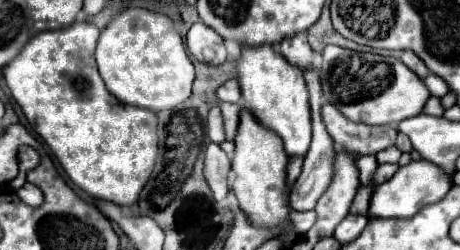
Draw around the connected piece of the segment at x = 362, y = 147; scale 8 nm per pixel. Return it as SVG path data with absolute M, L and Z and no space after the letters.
M326 103L320 109L326 131L334 139L334 145L342 147L354 159L364 155L376 155L382 149L388 149L396 141L396 129L390 125L364 125L346 119L334 105Z

